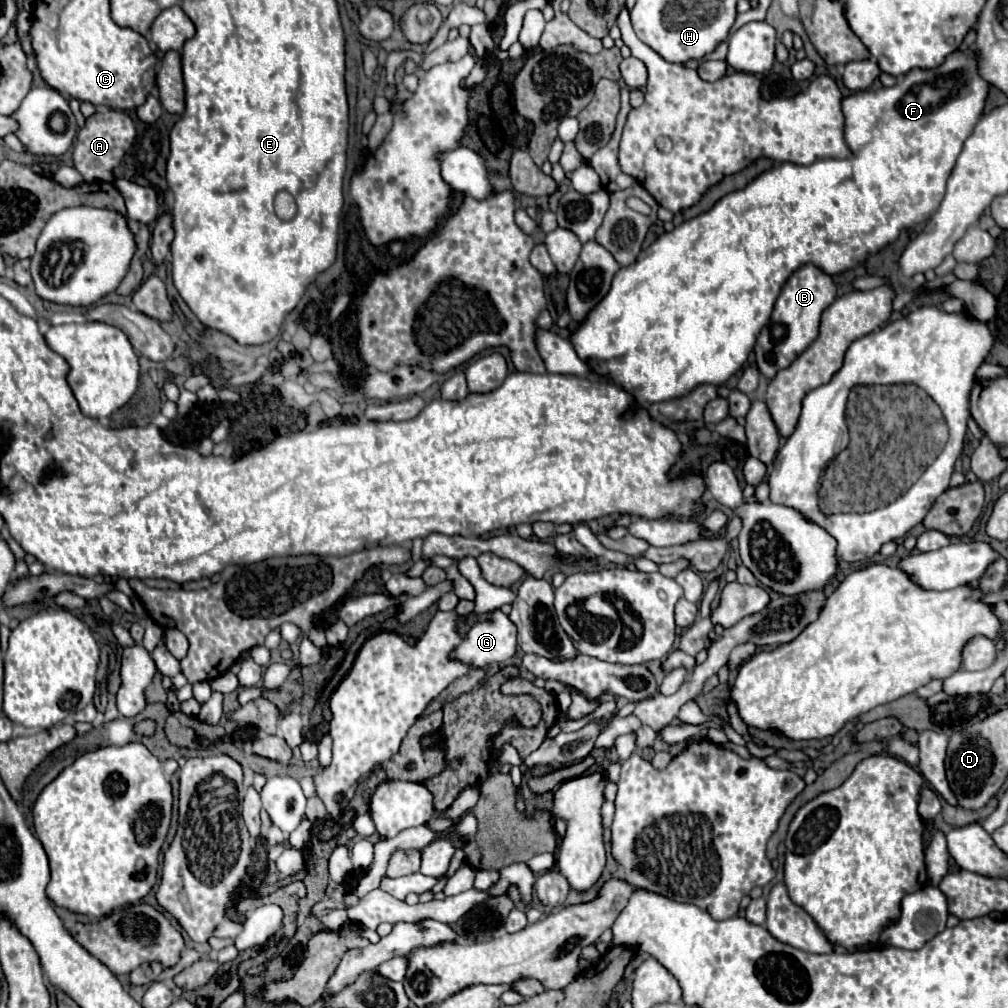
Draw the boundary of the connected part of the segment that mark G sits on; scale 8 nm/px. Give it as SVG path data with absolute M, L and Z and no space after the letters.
M493 610L489 620L479 620L465 632L449 658L461 660L469 668L487 668L509 660L515 648L515 626L511 626L511 620L501 610Z

